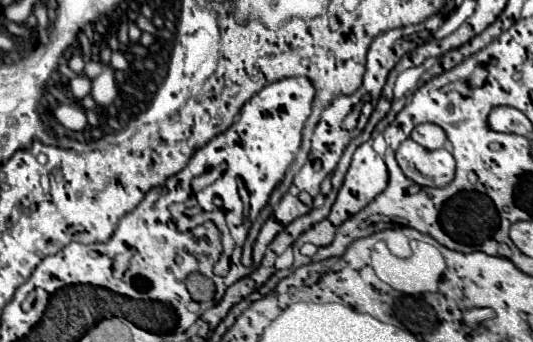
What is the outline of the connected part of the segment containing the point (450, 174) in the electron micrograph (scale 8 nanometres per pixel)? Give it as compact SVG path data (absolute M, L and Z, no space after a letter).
M413 139L399 145L397 163L411 181L425 187L445 187L455 177L455 159L445 147L429 151Z

